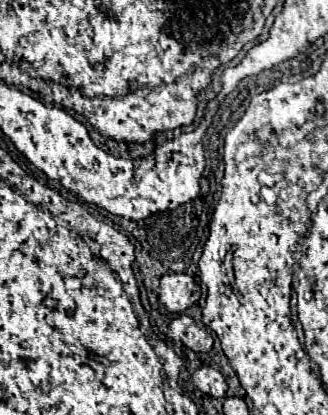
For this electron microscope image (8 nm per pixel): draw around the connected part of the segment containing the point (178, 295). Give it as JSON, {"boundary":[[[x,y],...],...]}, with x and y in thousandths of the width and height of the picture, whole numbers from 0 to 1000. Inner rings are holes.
{"boundary":[[[515,658],[491,667],[485,687],[485,730],[521,754],[558,754],[595,725],[607,725],[613,696],[588,667],[564,658]]]}

